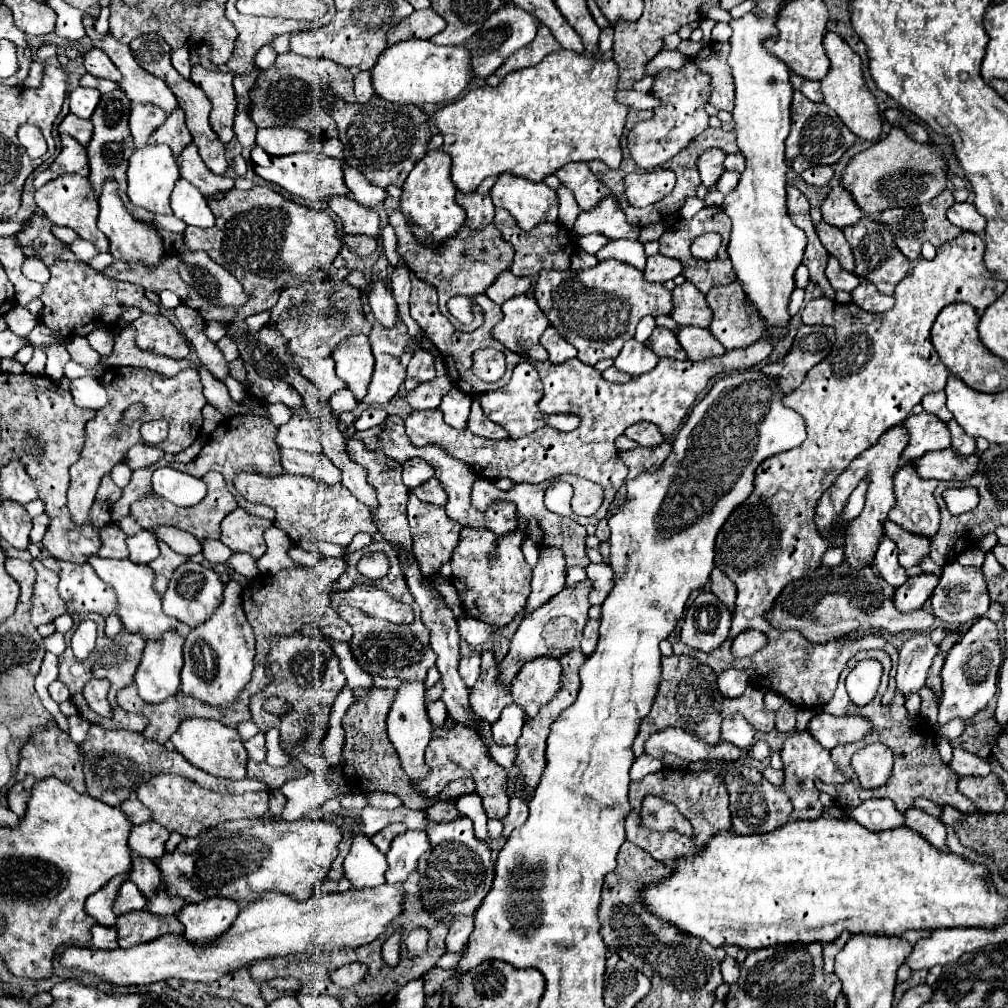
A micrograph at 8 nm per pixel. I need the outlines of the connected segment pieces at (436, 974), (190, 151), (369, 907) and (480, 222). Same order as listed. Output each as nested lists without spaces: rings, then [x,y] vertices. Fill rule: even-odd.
[[[433,967],[431,971],[427,971],[421,979],[423,979],[423,983],[425,983],[425,997],[429,997],[429,995],[435,995],[441,987],[443,987],[443,983],[447,981],[447,979],[451,979],[453,975],[457,975],[455,971],[449,971],[449,969],[441,969],[441,967]]]
[[[189,143],[181,155],[177,157],[177,163],[179,163],[179,171],[181,171],[181,177],[191,181],[195,187],[199,187],[199,191],[209,197],[217,191],[229,191],[233,189],[233,179],[231,177],[217,177],[213,175],[205,163],[201,161],[199,157],[199,151],[197,151],[197,145],[195,143]]]
[[[383,883],[379,887],[349,889],[345,893],[315,893],[307,901],[297,901],[273,891],[255,903],[245,905],[233,927],[209,947],[187,943],[177,935],[165,935],[145,945],[127,949],[117,947],[111,951],[67,947],[61,955],[61,965],[95,975],[99,981],[111,985],[149,985],[167,981],[169,977],[181,981],[215,981],[225,973],[247,967],[255,959],[367,945],[385,933],[391,921],[403,913],[405,897],[407,893],[403,891],[403,883]]]
[[[457,191],[455,199],[465,209],[467,225],[471,229],[481,229],[481,227],[485,227],[485,225],[489,225],[493,221],[495,207],[491,203],[491,195],[489,193],[473,191],[473,195],[461,195],[461,191]]]

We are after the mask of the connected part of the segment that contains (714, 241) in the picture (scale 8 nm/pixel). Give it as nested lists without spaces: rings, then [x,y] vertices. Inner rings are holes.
[[[705,233],[705,235],[699,235],[691,243],[691,253],[695,259],[713,261],[713,259],[717,259],[719,247],[721,247],[721,235],[719,233]]]

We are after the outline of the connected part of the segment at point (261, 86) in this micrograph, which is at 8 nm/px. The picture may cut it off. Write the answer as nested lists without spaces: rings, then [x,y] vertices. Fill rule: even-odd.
[[[295,53],[279,55],[267,71],[263,71],[251,91],[251,119],[257,127],[297,127],[315,129],[309,131],[311,137],[325,141],[337,137],[337,125],[331,117],[331,107],[335,99],[341,97],[347,103],[355,101],[353,95],[353,75],[349,69],[333,63],[331,59],[309,59]],[[269,115],[275,125],[269,125]]]

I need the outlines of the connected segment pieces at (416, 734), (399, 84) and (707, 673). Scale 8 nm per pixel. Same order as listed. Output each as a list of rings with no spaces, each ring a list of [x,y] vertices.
[[[403,683],[397,689],[397,697],[391,705],[389,719],[387,719],[387,733],[389,741],[397,749],[401,757],[401,767],[405,769],[409,779],[423,779],[429,775],[429,765],[425,763],[425,749],[431,741],[431,721],[425,709],[425,685],[423,683]]]
[[[411,39],[387,47],[379,55],[371,73],[375,93],[397,105],[451,103],[467,89],[467,85],[475,77],[465,45],[435,45],[427,39]]]
[[[685,655],[663,657],[657,699],[653,701],[651,713],[641,721],[639,735],[635,737],[635,743],[633,743],[633,753],[635,757],[641,757],[643,743],[647,741],[647,737],[665,727],[679,727],[683,731],[691,731],[691,735],[699,735],[699,739],[703,739],[705,743],[717,745],[719,725],[727,715],[733,715],[733,713],[741,713],[757,731],[775,729],[775,713],[769,713],[763,707],[763,689],[747,687],[743,697],[725,699],[721,691],[717,691],[717,673],[709,665],[703,665],[695,657],[689,659]]]

